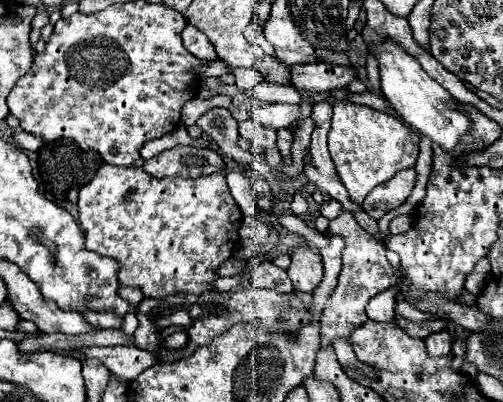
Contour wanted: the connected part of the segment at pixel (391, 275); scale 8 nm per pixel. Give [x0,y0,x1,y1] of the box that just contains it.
[320,211,402,349]

